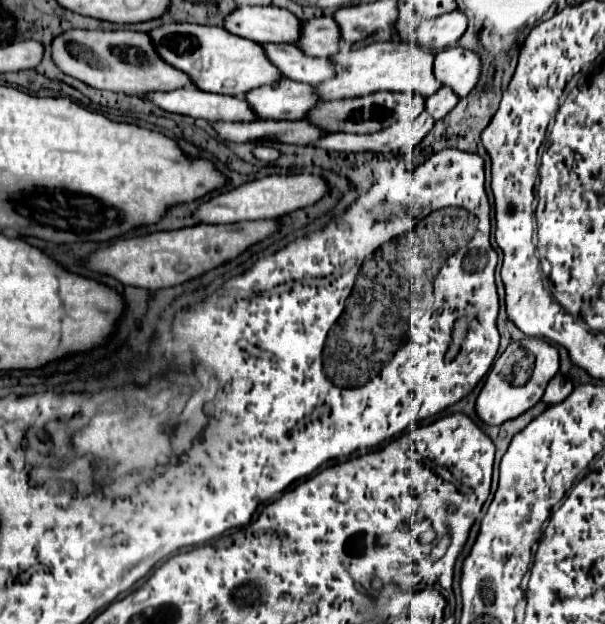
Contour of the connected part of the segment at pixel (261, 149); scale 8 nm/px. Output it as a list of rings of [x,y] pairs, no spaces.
[[[255,146],[255,148],[253,148],[253,156],[255,156],[257,160],[273,162],[273,160],[279,158],[279,152],[277,152],[275,148],[271,148],[271,146]]]

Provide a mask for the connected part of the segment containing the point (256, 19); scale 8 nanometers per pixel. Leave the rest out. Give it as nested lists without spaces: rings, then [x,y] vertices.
[[[237,6],[225,16],[223,26],[227,32],[257,44],[293,44],[301,32],[299,18],[277,6]]]

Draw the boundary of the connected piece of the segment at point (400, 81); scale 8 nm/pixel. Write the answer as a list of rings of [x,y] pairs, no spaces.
[[[373,42],[357,50],[341,48],[331,56],[331,60],[337,64],[339,72],[321,84],[315,84],[319,100],[355,98],[379,90],[423,92],[423,96],[429,96],[441,88],[441,84],[433,78],[433,52],[413,42]]]

